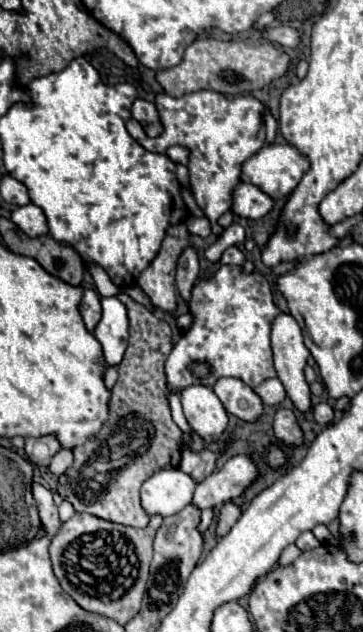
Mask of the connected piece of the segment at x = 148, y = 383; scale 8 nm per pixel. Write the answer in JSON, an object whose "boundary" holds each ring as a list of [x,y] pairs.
{"boundary":[[[123,290],[117,298],[129,314],[129,346],[111,390],[109,418],[95,438],[73,448],[73,464],[59,476],[57,492],[73,504],[75,512],[93,514],[123,526],[147,528],[151,516],[143,512],[139,488],[153,472],[173,468],[175,458],[181,458],[181,430],[171,420],[163,372],[173,342],[171,328],[159,314],[135,302]]]}

